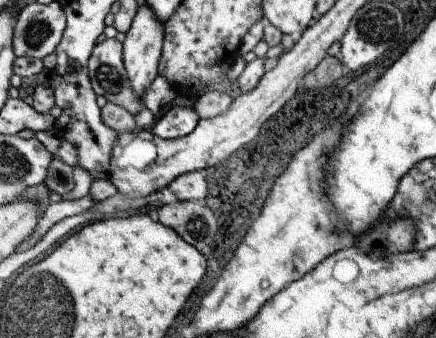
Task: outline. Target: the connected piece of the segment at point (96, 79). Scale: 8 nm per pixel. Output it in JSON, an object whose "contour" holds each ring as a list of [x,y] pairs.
{"contour":[[[114,38],[94,45],[87,60],[87,75],[96,96],[123,108],[133,117],[144,108],[141,98],[131,89],[123,67],[121,44]]]}

